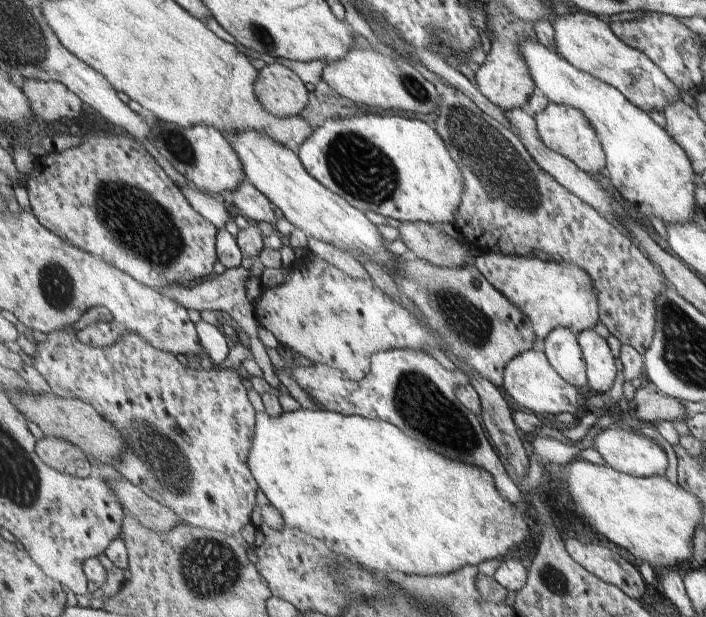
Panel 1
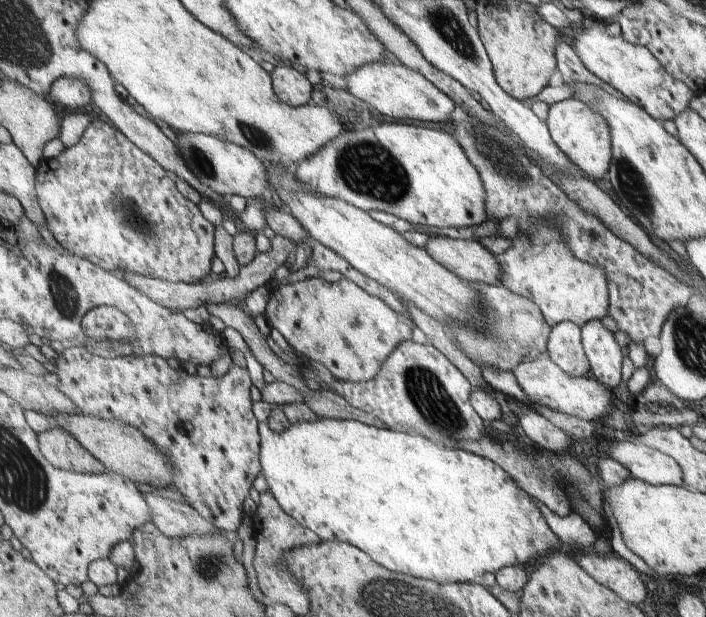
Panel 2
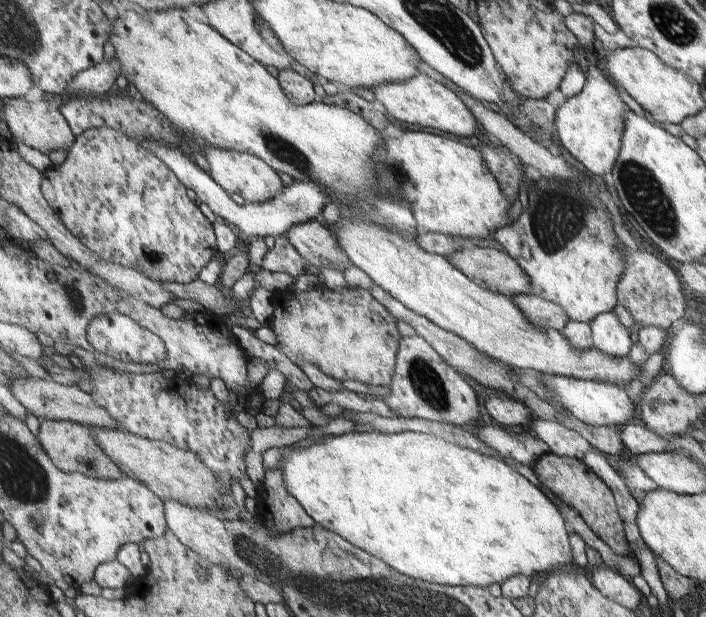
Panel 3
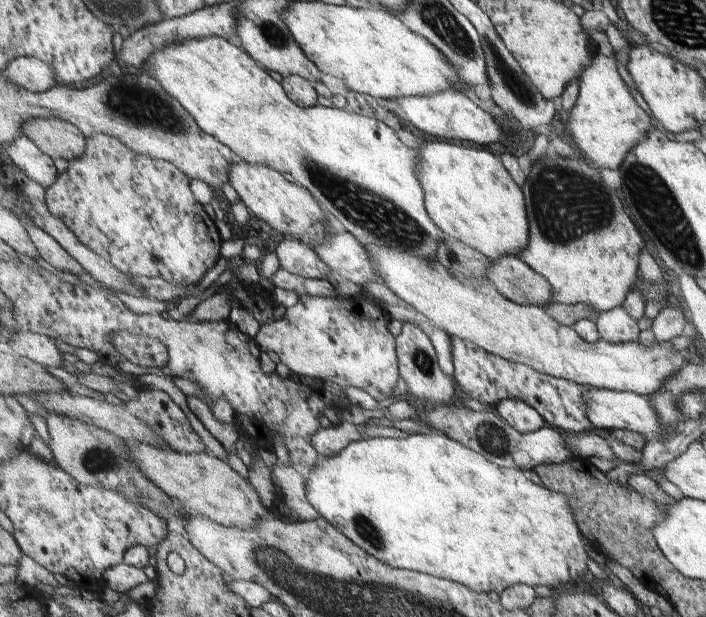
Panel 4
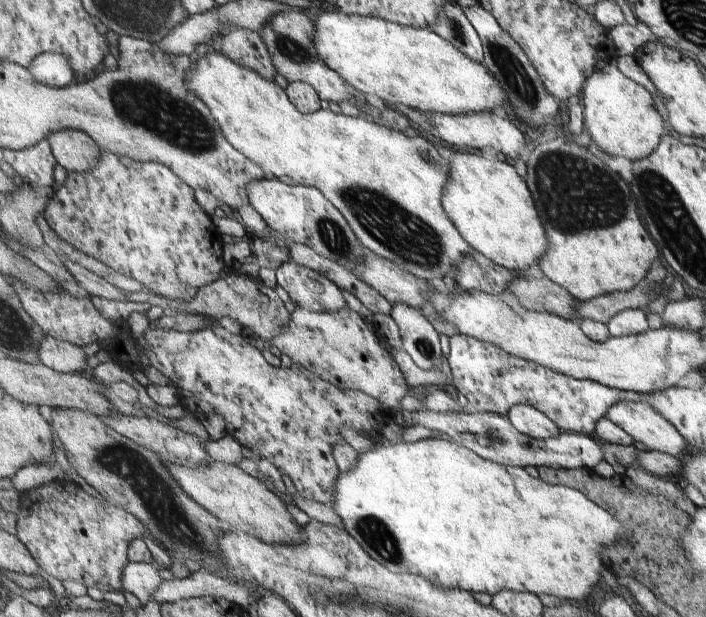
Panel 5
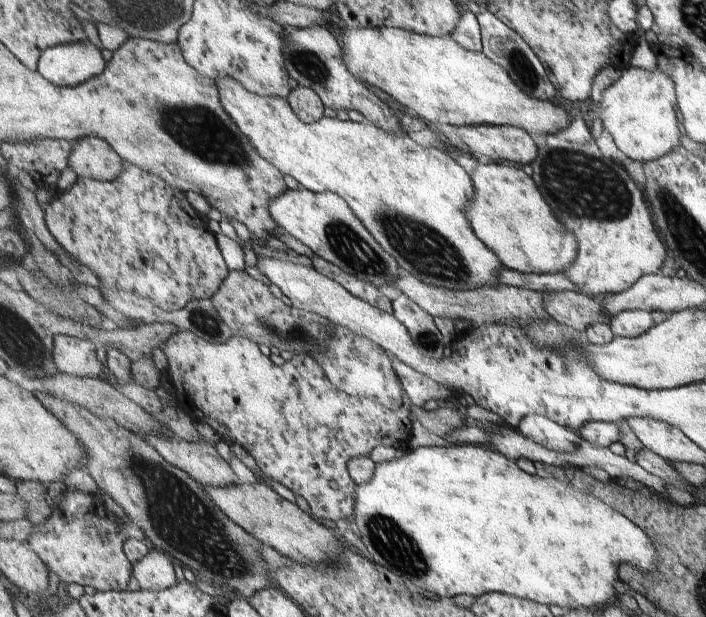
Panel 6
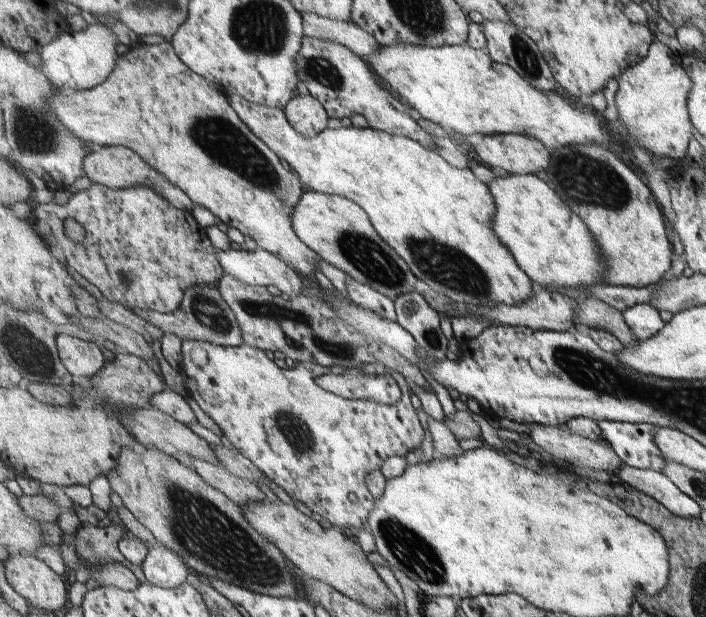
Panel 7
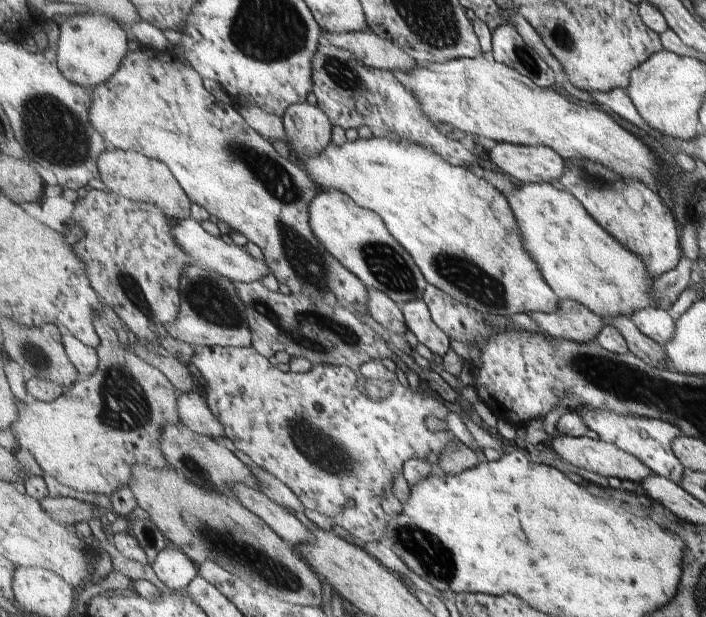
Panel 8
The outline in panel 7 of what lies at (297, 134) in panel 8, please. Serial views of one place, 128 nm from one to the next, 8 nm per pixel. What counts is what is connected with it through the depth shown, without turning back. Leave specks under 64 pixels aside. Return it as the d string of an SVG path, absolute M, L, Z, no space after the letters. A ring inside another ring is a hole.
M313 95L298 96L285 108L291 124L306 137L314 137L329 129L330 116L324 104Z

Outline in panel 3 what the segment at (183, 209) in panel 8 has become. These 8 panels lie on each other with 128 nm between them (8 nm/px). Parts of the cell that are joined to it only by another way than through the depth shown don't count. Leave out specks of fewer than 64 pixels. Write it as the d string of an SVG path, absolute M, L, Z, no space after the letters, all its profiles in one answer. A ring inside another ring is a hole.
M44 96L42 100L37 100L37 102L29 102L23 97L14 97L5 102L1 116L3 116L15 140L45 154L58 148L68 152L77 140L77 136L69 126L60 106L57 105L57 102L52 101L49 96Z

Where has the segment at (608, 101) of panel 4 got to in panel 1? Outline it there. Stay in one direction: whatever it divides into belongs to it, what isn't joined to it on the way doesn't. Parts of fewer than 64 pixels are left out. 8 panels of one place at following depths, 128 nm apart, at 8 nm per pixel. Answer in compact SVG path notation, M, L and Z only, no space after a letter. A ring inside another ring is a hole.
M549 102L547 108L535 116L541 139L545 141L549 149L566 156L577 164L582 171L590 175L597 174L599 170L606 168L607 155L605 149L596 128L584 112L565 103Z

